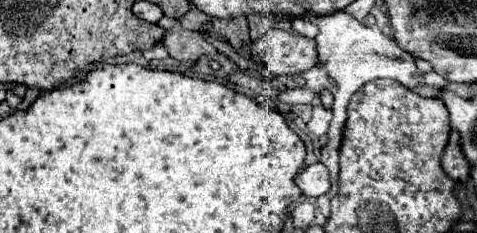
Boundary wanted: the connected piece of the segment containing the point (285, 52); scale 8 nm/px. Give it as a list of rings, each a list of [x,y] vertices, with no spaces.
[[[271,29],[263,39],[249,45],[255,61],[261,61],[273,75],[295,75],[311,69],[317,63],[315,41]]]

